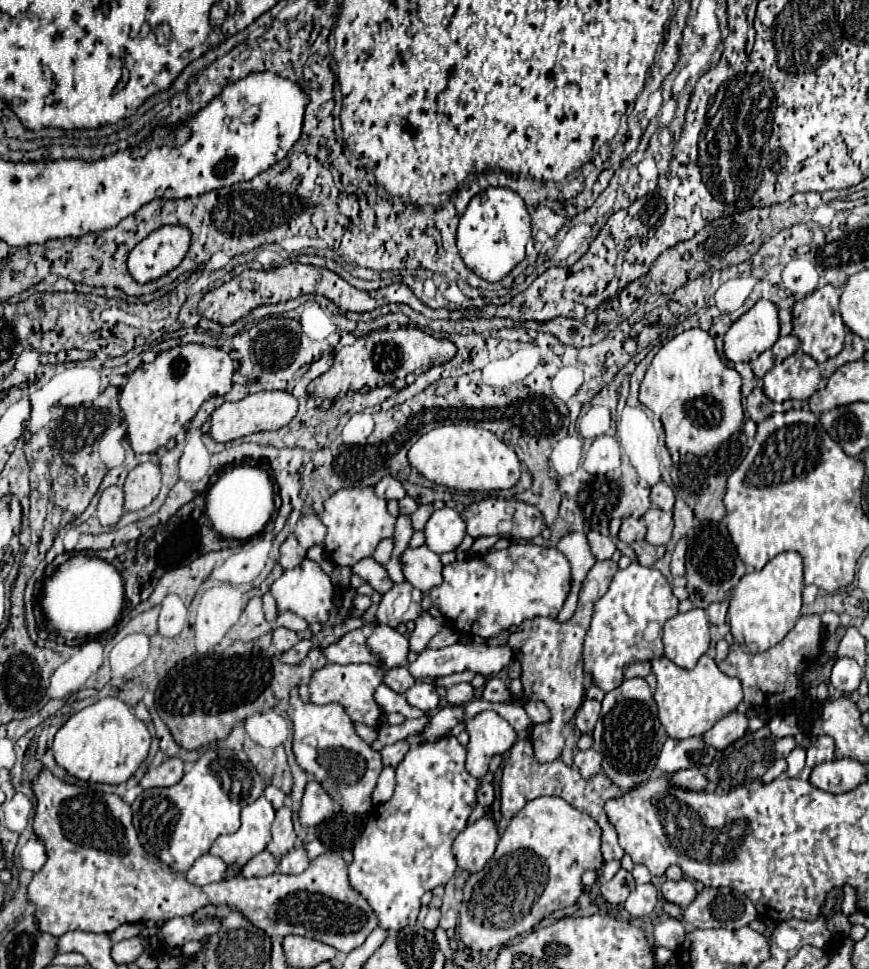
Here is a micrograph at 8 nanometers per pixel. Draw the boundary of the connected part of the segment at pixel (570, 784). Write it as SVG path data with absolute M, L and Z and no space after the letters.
M519 739L511 753L509 753L509 759L503 767L503 779L501 779L501 815L509 821L515 813L519 813L527 801L535 799L535 797L541 797L541 795L555 795L555 797L561 797L565 799L567 803L571 803L575 809L591 815L602 830L601 838L601 853L603 853L603 859L605 861L611 861L611 859L617 859L621 861L625 852L621 848L618 842L618 835L611 823L607 818L604 811L605 801L615 797L615 795L621 795L621 789L615 787L607 775L603 773L597 773L589 779L581 777L579 771L575 771L573 767L567 767L563 761L549 761L549 763L539 763L533 755L533 747L531 747L531 741L529 739Z

